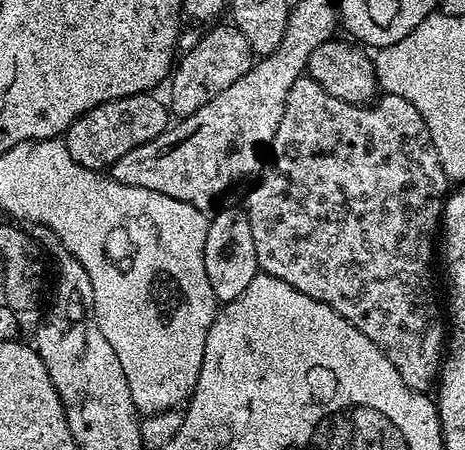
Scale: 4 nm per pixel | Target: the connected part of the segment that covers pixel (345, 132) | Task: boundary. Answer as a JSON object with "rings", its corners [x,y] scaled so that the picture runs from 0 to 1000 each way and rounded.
{"rings":[[[662,167],[641,171],[622,193],[622,220],[613,229],[613,256],[604,256],[602,280],[578,324],[578,356],[568,364],[553,400],[538,413],[540,431],[531,438],[527,462],[535,504],[544,504],[544,549],[553,558],[553,584],[563,604],[587,611],[622,638],[639,638],[656,656],[716,682],[725,700],[740,704],[776,744],[791,749],[854,816],[854,833],[871,842],[882,864],[897,873],[918,873],[938,853],[957,800],[957,704],[935,696],[935,624],[927,618],[927,560],[940,544],[940,520],[948,509],[953,451],[966,427],[966,404],[948,371],[948,353],[940,344],[940,327],[931,327],[931,309],[923,300],[923,282],[914,282],[914,264],[905,264],[905,247],[880,229],[880,220],[862,220],[862,211],[824,207],[804,229],[763,231],[738,227],[708,211],[690,187]]]}

